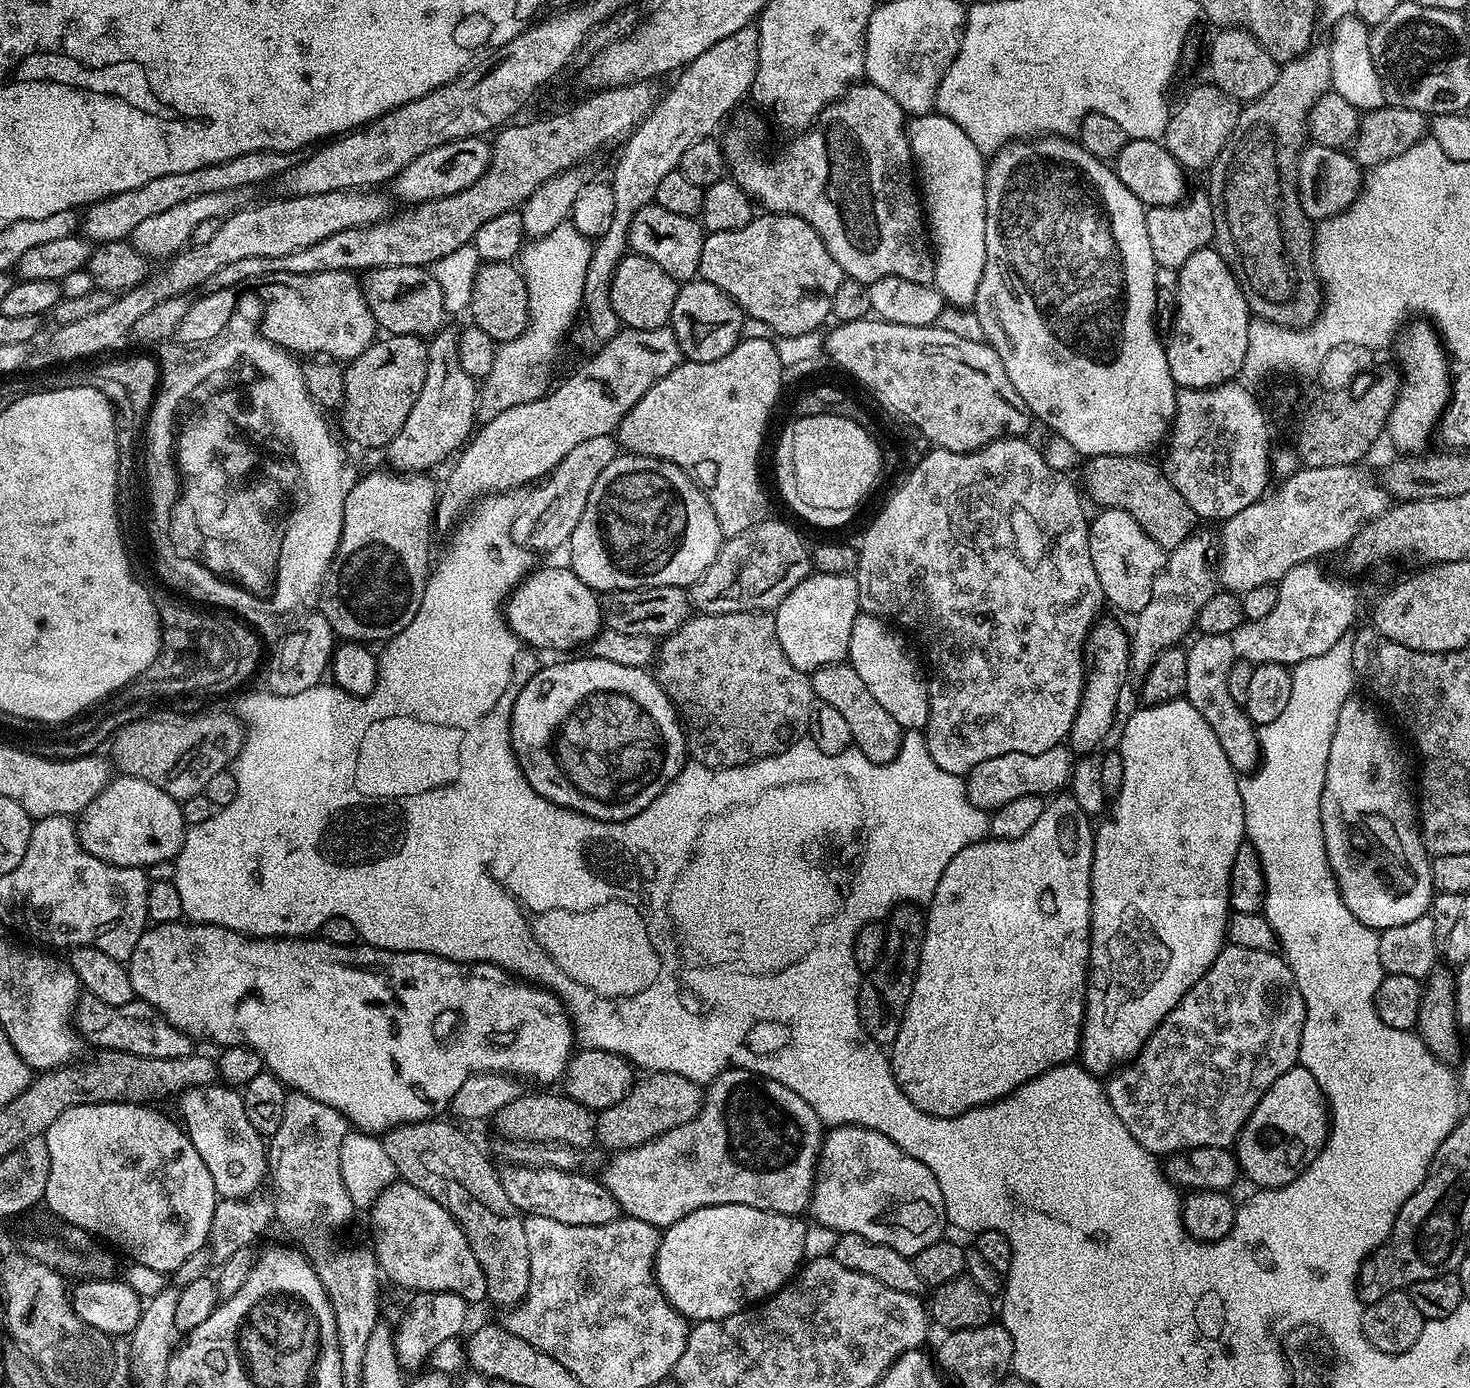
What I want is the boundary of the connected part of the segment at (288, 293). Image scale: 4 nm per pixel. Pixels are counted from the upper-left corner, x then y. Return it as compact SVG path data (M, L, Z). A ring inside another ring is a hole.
M272 272L269 276L263 277L259 281L260 287L259 299L266 305L266 324L268 322L268 330L266 329L267 339L275 342L279 348L286 348L293 354L301 354L300 352L308 352L304 354L319 354L324 358L331 358L337 362L351 362L357 360L377 339L378 325L372 316L372 311L368 308L368 300L364 297L364 289L359 279L350 272L319 272L318 274L286 274L285 272Z

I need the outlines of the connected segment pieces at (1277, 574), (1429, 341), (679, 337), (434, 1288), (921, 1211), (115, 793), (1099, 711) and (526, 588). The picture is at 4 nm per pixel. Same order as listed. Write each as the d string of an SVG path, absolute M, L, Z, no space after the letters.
M1300 466L1281 484L1284 485L1276 493L1273 491L1265 495L1258 502L1246 506L1246 510L1238 510L1238 514L1223 521L1224 541L1218 544L1218 584L1221 589L1242 594L1246 590L1254 590L1254 586L1276 584L1287 572L1294 570L1294 566L1316 560L1323 552L1347 549L1352 539L1371 520L1387 512L1390 507L1389 489L1377 477L1375 480L1364 466Z
M1414 326L1407 334L1401 333L1394 344L1397 358L1404 363L1404 372L1401 392L1396 395L1396 402L1388 415L1386 436L1398 447L1405 448L1403 451L1408 454L1420 454L1429 447L1428 439L1437 431L1438 417L1447 406L1452 391L1450 372L1448 376L1450 357L1444 341L1439 333L1426 326Z
M693 278L677 287L670 327L680 347L681 357L693 364L701 364L702 362L718 362L718 358L722 358L726 354L730 354L730 350L734 350L734 346L739 344L742 339L740 331L745 319L742 309L725 292L718 290L718 286L714 286L702 278Z
M393 1182L387 1192L382 1193L372 1205L372 1244L376 1253L376 1263L381 1273L388 1276L400 1288L409 1288L409 1293L419 1292L453 1292L469 1305L474 1306L487 1297L488 1287L482 1274L482 1266L478 1266L478 1258L470 1250L470 1242L466 1242L466 1234L458 1226L458 1222L445 1208L438 1206L434 1198L422 1194L413 1184Z
M842 1124L832 1126L823 1133L820 1146L820 1158L816 1162L816 1184L812 1187L812 1202L810 1205L810 1216L817 1225L830 1227L839 1234L853 1232L870 1242L878 1242L882 1246L890 1246L890 1250L898 1250L898 1254L909 1258L916 1256L926 1246L930 1246L934 1241L941 1239L945 1235L944 1228L948 1224L948 1205L942 1198L942 1186L938 1186L938 1178L918 1158L910 1158L897 1144L888 1136L883 1136L881 1132L875 1132L865 1128L862 1124Z
M120 774L109 780L98 798L79 813L76 836L80 845L102 862L147 870L156 862L175 861L183 847L186 825L180 806L181 801L166 794L166 790L158 790L142 778Z
M1097 619L1088 631L1088 640L1084 644L1084 689L1078 714L1070 737L1070 748L1076 754L1092 754L1097 751L1100 740L1108 736L1112 723L1116 720L1116 703L1120 700L1120 691L1124 683L1130 680L1128 654L1130 636L1120 624L1112 620Z
M571 567L540 568L528 573L506 601L508 627L519 640L533 649L574 648L591 641L602 628L600 616L601 597L572 573Z

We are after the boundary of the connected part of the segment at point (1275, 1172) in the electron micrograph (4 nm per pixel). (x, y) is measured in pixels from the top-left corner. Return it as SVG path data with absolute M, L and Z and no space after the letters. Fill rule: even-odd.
M1299 1066L1286 1070L1266 1094L1258 1102L1258 1106L1250 1114L1250 1118L1244 1124L1244 1129L1240 1131L1240 1138L1234 1145L1234 1153L1237 1162L1240 1164L1240 1171L1245 1177L1247 1175L1256 1183L1257 1189L1261 1188L1281 1188L1294 1178L1298 1178L1314 1162L1316 1155L1324 1149L1324 1143L1328 1141L1328 1130L1330 1127L1330 1109L1328 1098L1324 1095L1320 1084L1310 1074L1310 1070Z

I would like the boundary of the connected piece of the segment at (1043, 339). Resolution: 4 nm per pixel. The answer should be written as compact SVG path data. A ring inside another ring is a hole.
M1037 136L1017 140L1010 144L1005 144L999 152L995 153L987 161L986 167L986 258L988 259L987 271L982 276L982 282L978 284L978 294L976 295L976 303L974 311L978 319L983 320L989 329L997 328L1002 335L1008 339L1008 344L995 345L998 358L1002 358L1002 366L1006 366L1006 374L1010 374L1010 382L1014 382L1014 390L1018 390L1018 394L1022 394L1022 402L1026 402L1026 406L1032 411L1033 417L1037 421L1040 420L1052 432L1057 432L1070 447L1076 452L1081 452L1084 458L1093 456L1139 456L1143 457L1148 454L1148 451L1159 442L1163 441L1169 435L1172 427L1172 420L1176 417L1176 383L1172 380L1170 374L1170 366L1168 365L1168 354L1165 345L1162 343L1161 337L1156 331L1154 317L1156 314L1156 293L1158 291L1158 283L1156 284L1156 272L1158 273L1158 265L1154 258L1154 250L1150 250L1150 234L1146 234L1146 211L1145 205L1140 203L1140 199L1134 194L1130 194L1130 190L1126 190L1126 186L1122 186L1122 182L1118 178L1115 167L1109 166L1105 161L1100 160L1093 152L1089 152L1083 144L1072 138L1063 136ZM1000 271L1000 280L1004 284L992 284L992 272Z

